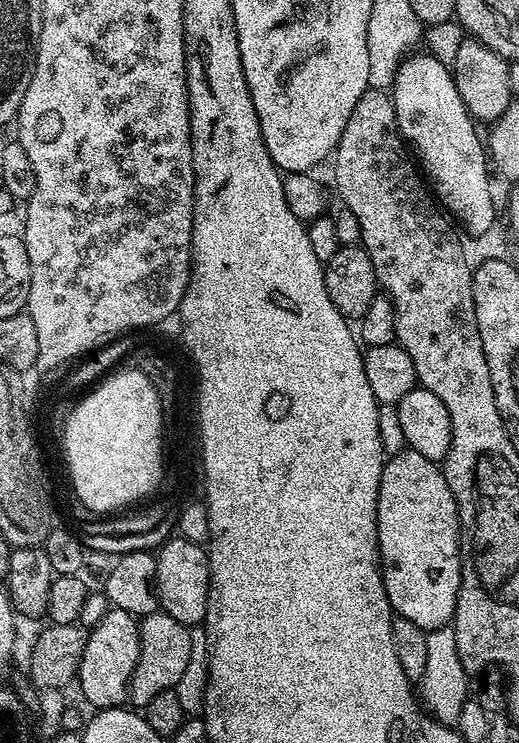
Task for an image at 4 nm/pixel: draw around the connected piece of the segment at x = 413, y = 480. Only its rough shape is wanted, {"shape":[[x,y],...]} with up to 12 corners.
{"shape":[[385,459],[376,503],[393,613],[449,627],[460,515],[437,461]]}

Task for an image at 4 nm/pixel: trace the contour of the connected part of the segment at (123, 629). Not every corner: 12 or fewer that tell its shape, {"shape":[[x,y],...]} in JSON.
{"shape":[[109,607],[88,632],[78,685],[118,708],[138,666],[140,625]]}

